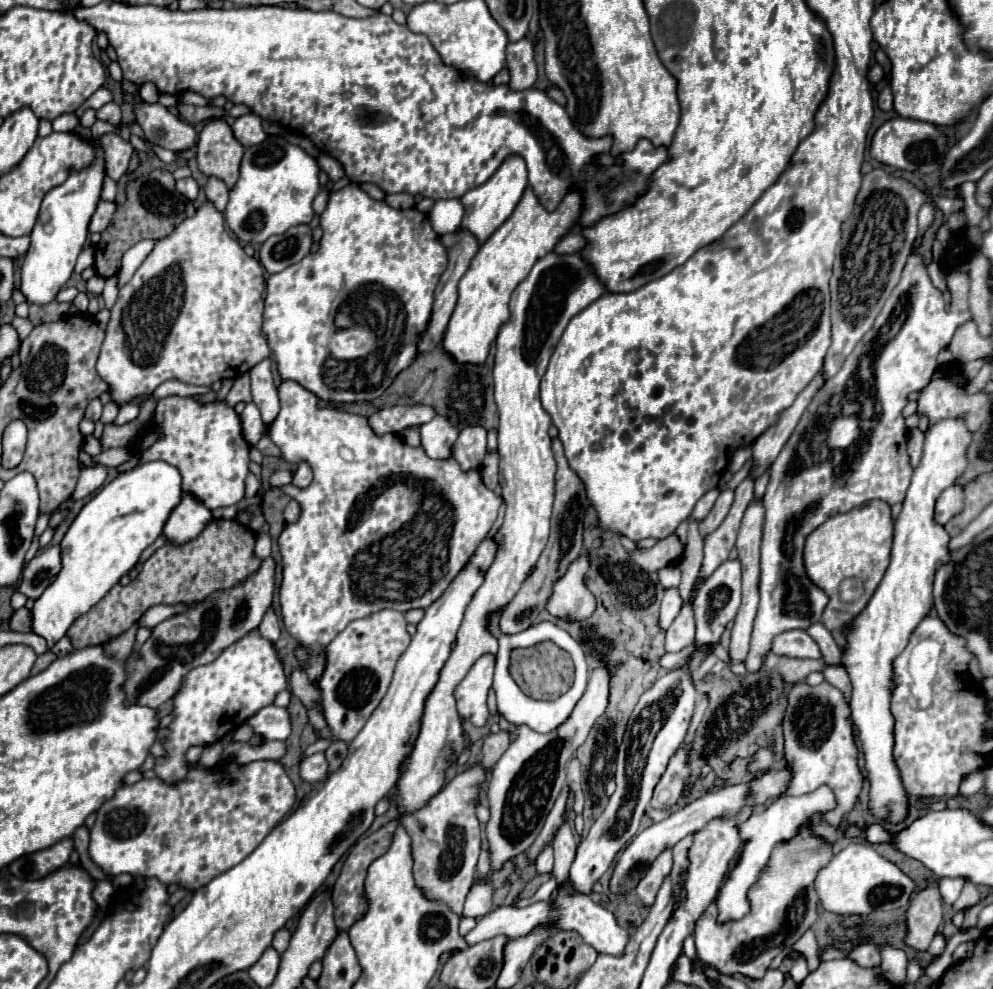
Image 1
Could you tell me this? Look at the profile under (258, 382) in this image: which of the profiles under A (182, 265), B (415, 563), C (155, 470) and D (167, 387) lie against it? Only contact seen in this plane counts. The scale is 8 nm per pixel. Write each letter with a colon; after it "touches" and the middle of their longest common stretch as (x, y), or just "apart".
A: touches (259, 362)
B: touches (279, 406)
C: apart
D: apart

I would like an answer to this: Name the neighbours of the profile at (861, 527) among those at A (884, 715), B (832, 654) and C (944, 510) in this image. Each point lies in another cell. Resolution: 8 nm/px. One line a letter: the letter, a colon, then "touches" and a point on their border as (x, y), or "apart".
A: touches (875, 589)
B: touches (831, 636)
C: apart

